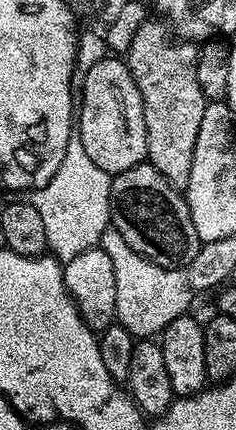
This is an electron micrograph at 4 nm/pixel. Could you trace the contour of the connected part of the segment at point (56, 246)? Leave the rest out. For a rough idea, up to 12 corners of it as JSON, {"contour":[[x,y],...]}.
{"contour":[[70,129],[60,167],[28,197],[63,263],[111,224],[113,176]]}

